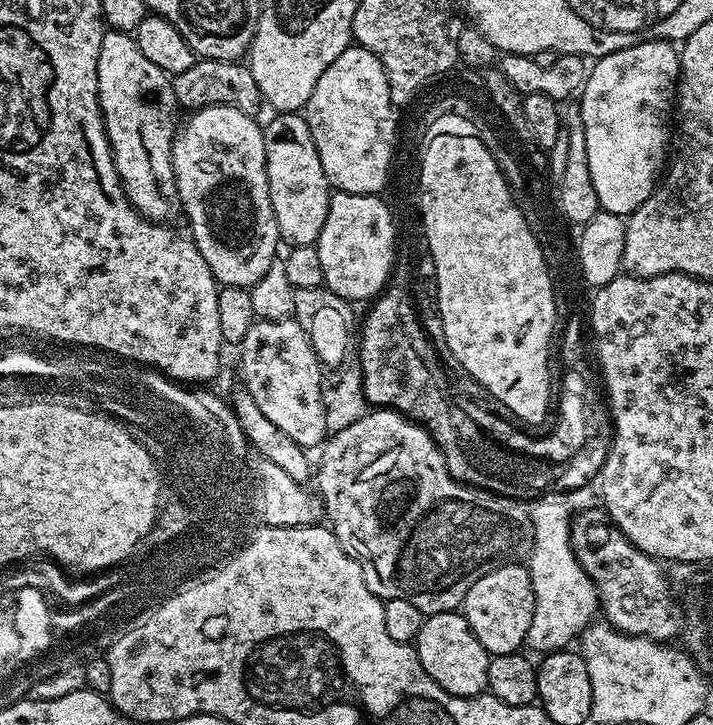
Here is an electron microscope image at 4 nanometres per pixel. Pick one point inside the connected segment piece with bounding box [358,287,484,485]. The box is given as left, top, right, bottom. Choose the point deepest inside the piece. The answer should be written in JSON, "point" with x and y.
{"point":[401,372]}

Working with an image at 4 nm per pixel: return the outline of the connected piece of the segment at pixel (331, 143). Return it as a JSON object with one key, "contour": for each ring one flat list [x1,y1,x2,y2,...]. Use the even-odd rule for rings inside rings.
{"contour":[[350,46,342,54,338,54,338,58,334,58,334,62,326,66,322,78,318,78,318,86,314,86,314,94,310,94,308,103,302,109,302,115,310,126,314,146,318,146,322,170,326,170,326,178,335,191,371,196,371,188,380,188,382,174,388,168,388,149,398,142,398,111,391,105,393,99,386,70,379,58,368,48]]}

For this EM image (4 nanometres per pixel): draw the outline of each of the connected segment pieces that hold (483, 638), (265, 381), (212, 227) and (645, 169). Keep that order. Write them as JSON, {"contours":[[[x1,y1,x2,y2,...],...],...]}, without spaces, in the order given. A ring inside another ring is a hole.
{"contours":[[[520,562,503,564,500,568,490,570,490,574,480,576,478,582,470,586,462,605,462,615,489,657,520,652,528,639,534,612,535,592,531,574]],[[295,318,284,320,257,319,246,330,246,338,238,346,240,352,240,376,243,388,258,402,262,414,294,438,305,450,323,445,330,429,323,406,322,362,310,346,310,338]],[[215,104,209,108,197,108,189,116,192,117,185,124,183,121,172,142,176,189,183,215,188,215,187,231,202,258,206,258,206,266,210,266,217,285,251,289,277,259,276,247,282,244,274,206,270,202,264,129,252,121,255,119,249,113,234,110,234,106]],[[644,40,641,44,631,44,628,48,599,57,593,64,578,96,590,178,594,182,601,209,627,218,656,191,658,184,657,181,652,181,652,176,659,177,666,164,666,153,670,148,668,111,671,108,673,111,674,108,674,93,678,88,680,74,680,54,667,40]]]}

